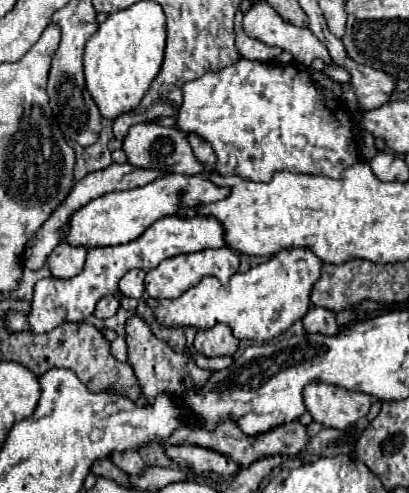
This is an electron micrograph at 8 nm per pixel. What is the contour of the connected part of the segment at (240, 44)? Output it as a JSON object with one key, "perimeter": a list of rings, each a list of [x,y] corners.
{"perimeter":[[[240,9],[236,11],[236,17],[234,17],[234,33],[236,33],[236,47],[238,47],[238,51],[240,51],[240,55],[244,59],[272,61],[274,57],[278,57],[282,53],[282,49],[278,49],[278,47],[266,47],[264,43],[258,43],[256,39],[250,39],[244,33],[244,27],[242,27],[242,11]]]}

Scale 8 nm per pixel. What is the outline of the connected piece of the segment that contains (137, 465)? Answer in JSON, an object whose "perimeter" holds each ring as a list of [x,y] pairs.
{"perimeter":[[[124,451],[124,453],[114,453],[110,459],[128,475],[144,475],[146,473],[146,463],[138,455],[138,451]]]}

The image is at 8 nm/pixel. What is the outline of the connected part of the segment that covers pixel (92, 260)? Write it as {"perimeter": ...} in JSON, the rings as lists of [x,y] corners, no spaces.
{"perimeter":[[[166,217],[158,219],[154,227],[148,227],[134,243],[124,243],[122,247],[102,247],[102,251],[88,251],[84,271],[72,279],[40,279],[34,287],[32,309],[28,315],[18,311],[6,311],[4,323],[10,333],[30,331],[30,333],[48,333],[62,323],[80,323],[94,313],[94,307],[102,295],[110,295],[116,291],[118,281],[130,269],[150,271],[158,267],[160,261],[170,259],[182,253],[196,253],[204,249],[216,249],[224,245],[222,239],[224,231],[214,217],[194,217],[194,219],[180,219],[180,217]]]}

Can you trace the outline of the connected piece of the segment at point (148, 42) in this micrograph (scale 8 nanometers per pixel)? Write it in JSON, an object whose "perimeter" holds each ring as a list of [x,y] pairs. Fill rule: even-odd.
{"perimeter":[[[140,1],[124,11],[108,15],[84,49],[86,87],[96,101],[102,117],[114,119],[132,111],[158,75],[166,45],[166,19],[154,1]]]}

